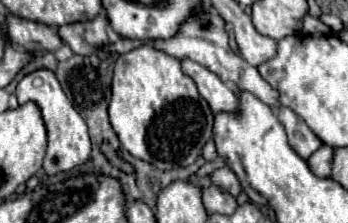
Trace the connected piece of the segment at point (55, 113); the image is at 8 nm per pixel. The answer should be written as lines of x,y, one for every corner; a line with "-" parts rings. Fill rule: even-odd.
38,69
34,73
24,75
16,85
16,97
20,105
26,101
36,101
42,111
42,117
48,129
48,149
46,149
46,159
44,159
44,171
48,175
56,175
60,171
72,171
76,165
84,163
90,157
92,145
88,137
88,125
80,117
80,113
74,109
74,105
70,103
56,75
50,69

